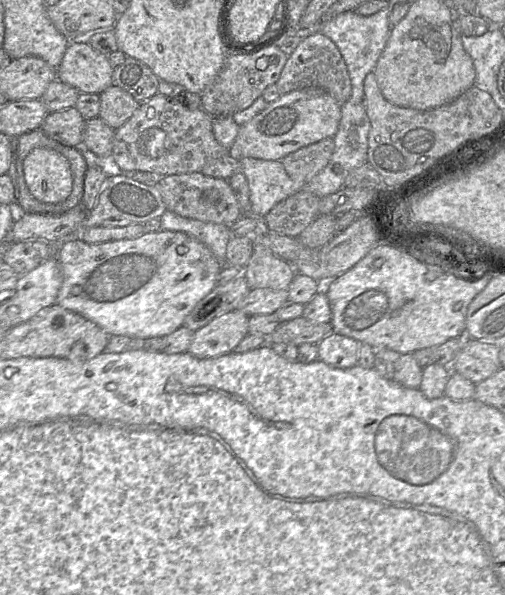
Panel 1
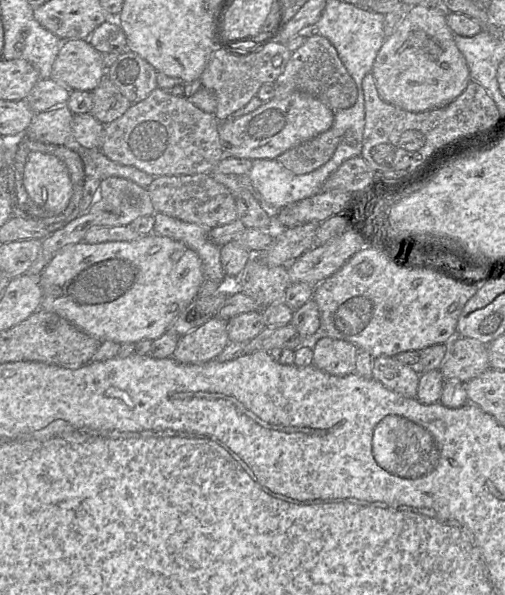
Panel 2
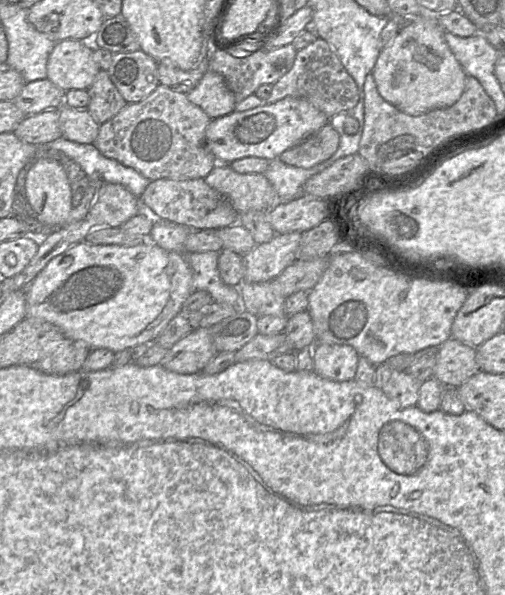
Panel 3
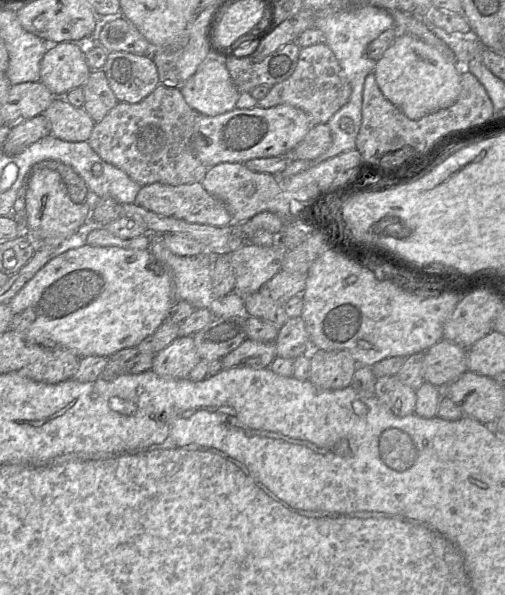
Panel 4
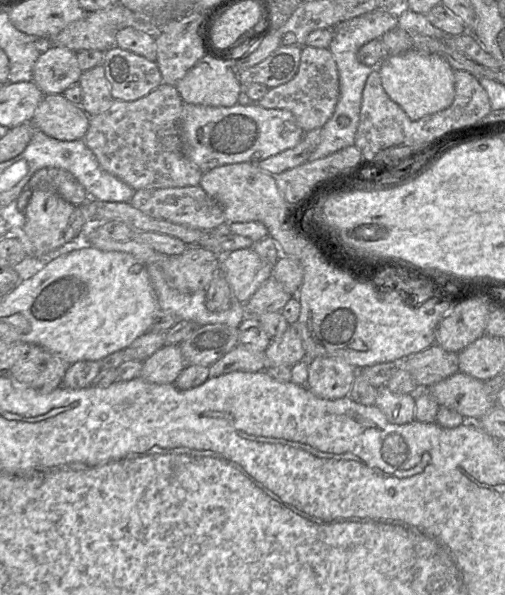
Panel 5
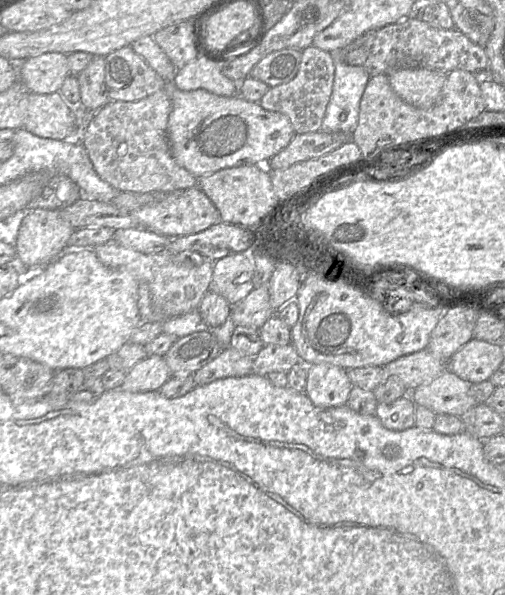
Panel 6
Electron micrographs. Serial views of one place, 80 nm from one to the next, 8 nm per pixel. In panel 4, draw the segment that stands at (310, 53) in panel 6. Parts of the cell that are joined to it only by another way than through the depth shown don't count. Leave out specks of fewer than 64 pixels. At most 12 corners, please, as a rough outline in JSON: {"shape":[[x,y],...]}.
{"shape":[[326,43],[301,48],[293,74],[258,107],[290,105],[326,124],[351,86]]}

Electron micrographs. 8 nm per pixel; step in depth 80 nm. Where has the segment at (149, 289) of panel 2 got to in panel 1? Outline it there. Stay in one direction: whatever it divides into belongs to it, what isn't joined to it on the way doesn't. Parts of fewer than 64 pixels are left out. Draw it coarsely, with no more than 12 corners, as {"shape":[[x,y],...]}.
{"shape":[[178,231],[59,247],[57,304],[164,337],[224,266]]}

